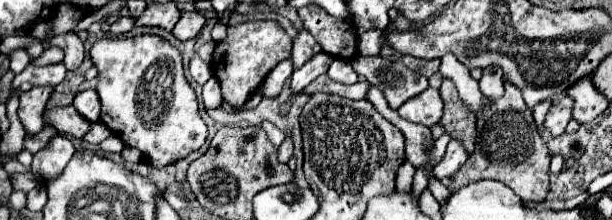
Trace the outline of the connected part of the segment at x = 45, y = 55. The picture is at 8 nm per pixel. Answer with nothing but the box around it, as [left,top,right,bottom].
[31,47,63,65]

